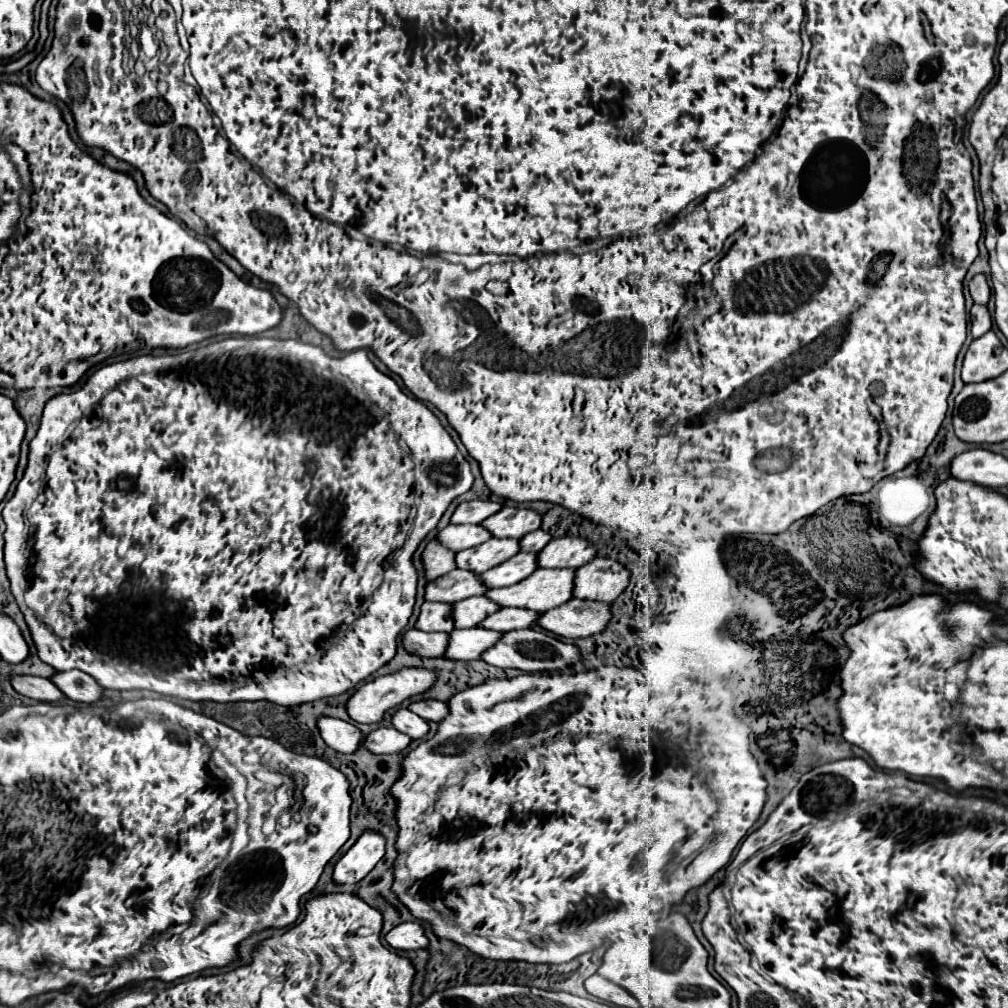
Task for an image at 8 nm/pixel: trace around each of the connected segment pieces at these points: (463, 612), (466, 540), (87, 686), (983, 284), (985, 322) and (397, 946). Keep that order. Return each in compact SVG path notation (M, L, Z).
M471 597L471 599L461 599L459 603L453 603L451 605L451 617L453 617L453 623L457 629L469 629L469 627L475 627L479 623L479 619L485 619L487 615L491 615L495 609L501 609L501 607L495 607L495 603L489 603L487 597Z
M447 525L437 533L437 541L455 553L477 547L487 539L491 539L491 533L481 525Z
M77 669L55 673L51 681L59 687L59 691L63 691L65 697L79 703L93 703L101 697L101 691L103 691L99 683L95 683L87 673Z
M975 275L969 283L969 293L971 293L971 299L973 303L979 303L979 305L987 305L989 297L991 297L991 291L989 291L989 285L987 285L987 279L985 275Z
M971 307L971 335L973 339L979 339L981 335L985 335L991 329L991 315L987 311L987 307Z
M413 921L413 923L401 923L397 927L393 927L387 935L385 935L387 947L395 949L395 951L417 951L427 947L427 937L423 933L423 927Z

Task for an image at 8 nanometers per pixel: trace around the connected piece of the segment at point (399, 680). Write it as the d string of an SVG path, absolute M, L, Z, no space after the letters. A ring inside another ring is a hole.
M401 669L393 675L385 675L379 677L371 683L365 683L363 687L359 687L349 699L347 699L347 713L355 723L379 723L385 715L385 711L397 707L401 701L419 695L423 691L427 691L435 681L435 673L429 669Z

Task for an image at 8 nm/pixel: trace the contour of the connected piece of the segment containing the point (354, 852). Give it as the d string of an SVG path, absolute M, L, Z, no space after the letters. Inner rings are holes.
M365 831L359 841L337 861L333 881L337 885L359 883L385 855L385 839L375 831Z

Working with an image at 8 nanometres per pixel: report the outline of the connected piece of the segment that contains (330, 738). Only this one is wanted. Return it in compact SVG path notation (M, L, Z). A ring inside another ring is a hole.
M319 717L317 727L327 747L335 749L337 753L351 753L361 743L361 731L353 723L335 717Z

